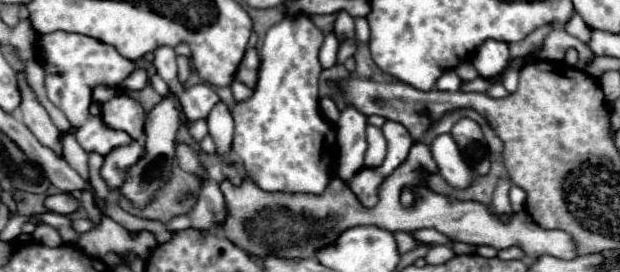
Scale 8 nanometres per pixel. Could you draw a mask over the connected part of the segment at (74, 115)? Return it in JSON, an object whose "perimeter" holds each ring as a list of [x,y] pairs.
{"perimeter":[[[64,30],[38,36],[38,48],[44,52],[40,64],[44,68],[44,86],[48,100],[66,114],[72,128],[76,130],[74,132],[76,142],[86,152],[98,152],[102,156],[106,156],[114,148],[132,144],[134,140],[130,138],[130,134],[126,134],[124,130],[112,130],[110,126],[104,126],[104,120],[100,116],[92,116],[90,104],[92,104],[92,90],[96,86],[122,84],[134,72],[136,64],[120,56],[114,46],[108,46],[92,36]]]}

